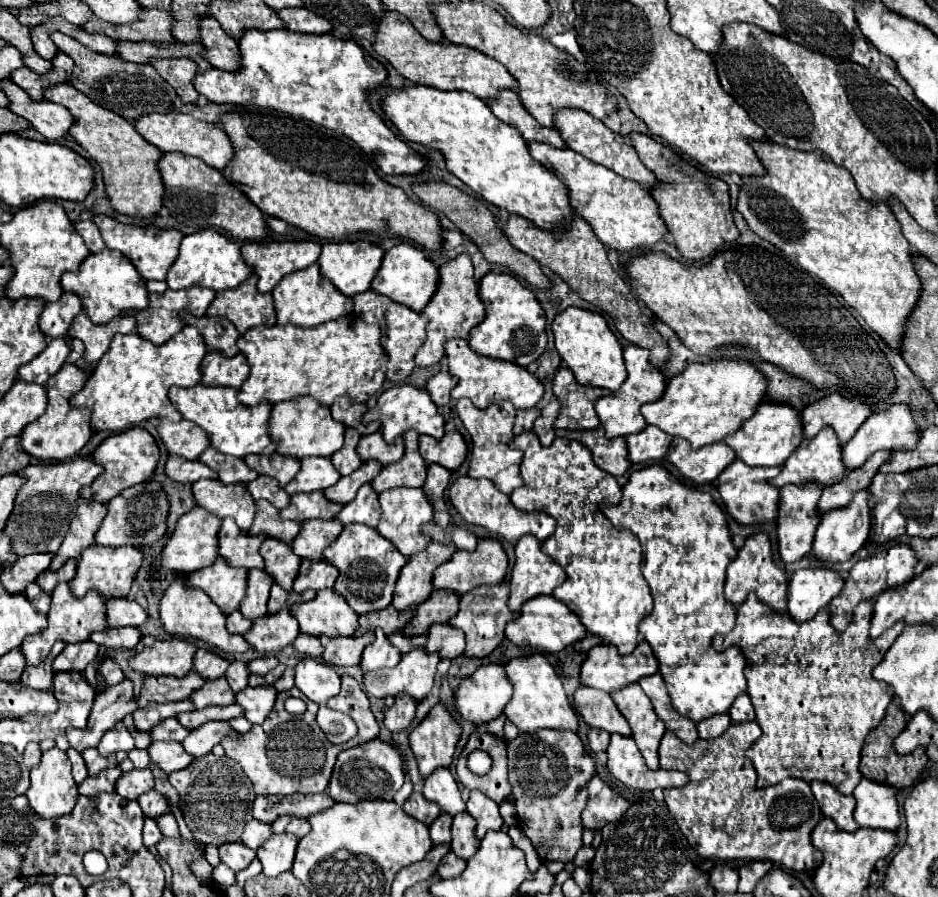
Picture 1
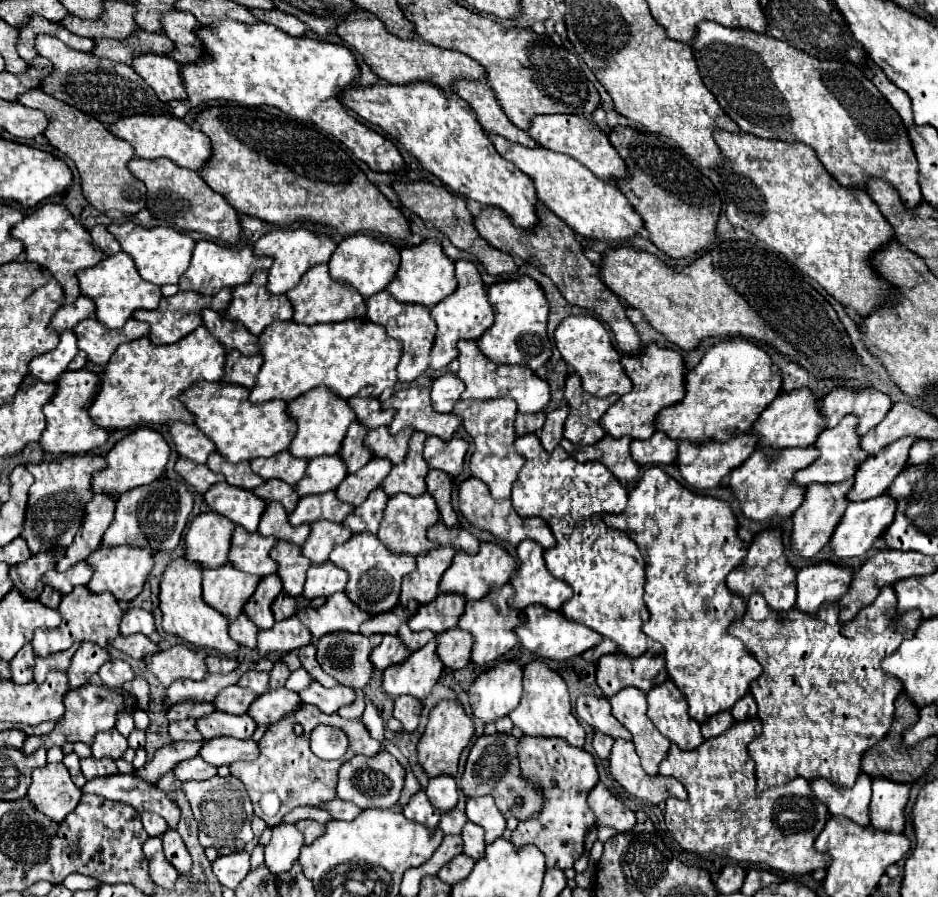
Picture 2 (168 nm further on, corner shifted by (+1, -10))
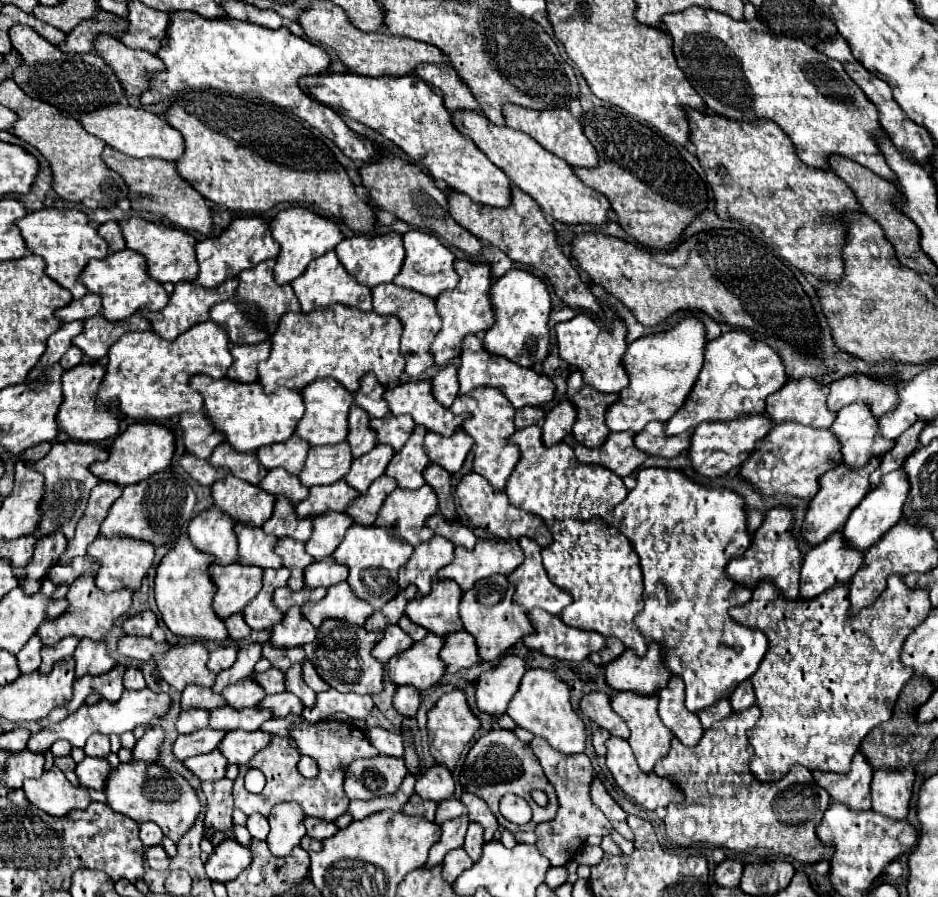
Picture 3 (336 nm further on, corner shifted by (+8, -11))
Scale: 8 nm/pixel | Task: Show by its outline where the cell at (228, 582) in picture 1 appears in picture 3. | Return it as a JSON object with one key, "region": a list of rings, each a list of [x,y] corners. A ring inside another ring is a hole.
{"region":[[[233,562],[227,566],[215,564],[211,566],[211,574],[217,586],[213,608],[223,620],[235,612],[243,612],[243,608],[261,590],[263,568],[257,566],[247,566],[241,562]]]}

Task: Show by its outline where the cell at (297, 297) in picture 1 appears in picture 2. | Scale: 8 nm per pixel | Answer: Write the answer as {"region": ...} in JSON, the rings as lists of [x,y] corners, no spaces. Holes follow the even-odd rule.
{"region":[[[318,265],[312,267],[302,281],[298,283],[298,287],[290,289],[286,293],[286,297],[290,299],[292,307],[294,307],[294,323],[302,323],[302,325],[316,325],[316,323],[338,323],[338,321],[346,321],[346,319],[358,319],[364,317],[366,313],[366,305],[362,301],[360,295],[354,295],[354,291],[346,291],[346,287],[338,287],[338,283],[334,283],[334,279],[330,279],[328,267],[326,265]]]}

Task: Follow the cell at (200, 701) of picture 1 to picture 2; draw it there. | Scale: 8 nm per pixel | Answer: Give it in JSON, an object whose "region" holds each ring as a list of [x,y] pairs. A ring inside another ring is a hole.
{"region":[[[226,687],[222,689],[216,699],[212,701],[212,705],[218,709],[218,711],[224,711],[224,713],[230,713],[230,715],[244,715],[250,707],[250,703],[256,699],[258,695],[254,695],[252,691],[246,691],[246,689],[240,689],[240,687]]]}

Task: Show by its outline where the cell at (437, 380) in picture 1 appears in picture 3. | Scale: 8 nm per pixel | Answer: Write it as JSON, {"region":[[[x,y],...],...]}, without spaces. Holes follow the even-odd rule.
{"region":[[[449,364],[443,370],[439,370],[433,378],[433,396],[439,404],[451,408],[453,400],[459,394],[459,382],[457,382],[457,366]]]}

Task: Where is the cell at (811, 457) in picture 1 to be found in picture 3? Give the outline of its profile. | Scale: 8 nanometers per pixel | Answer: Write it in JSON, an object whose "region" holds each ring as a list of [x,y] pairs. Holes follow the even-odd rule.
{"region":[[[865,400],[841,408],[831,430],[837,432],[843,446],[841,464],[851,468],[861,468],[869,462],[869,458],[883,456],[893,448],[893,440],[887,440],[879,434],[877,416],[871,414],[871,408]]]}

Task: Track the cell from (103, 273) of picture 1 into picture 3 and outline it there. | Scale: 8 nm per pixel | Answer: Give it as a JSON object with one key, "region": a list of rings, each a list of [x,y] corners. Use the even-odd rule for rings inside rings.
{"region":[[[129,248],[115,252],[115,254],[109,254],[103,260],[91,260],[87,264],[87,268],[83,270],[81,280],[89,292],[101,294],[103,316],[107,316],[107,320],[125,320],[145,306],[159,310],[159,308],[165,308],[169,302],[169,294],[165,292],[163,284],[159,284],[157,280],[153,280],[147,274],[145,256],[141,256],[139,252],[133,252]]]}

